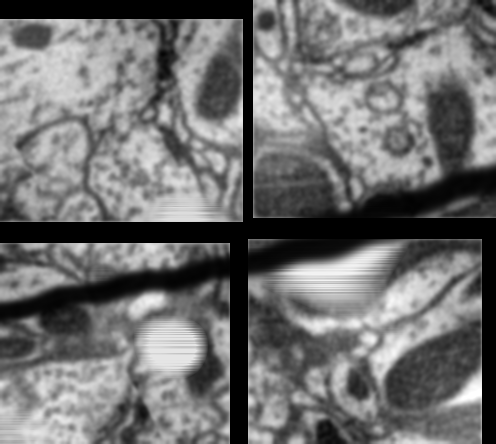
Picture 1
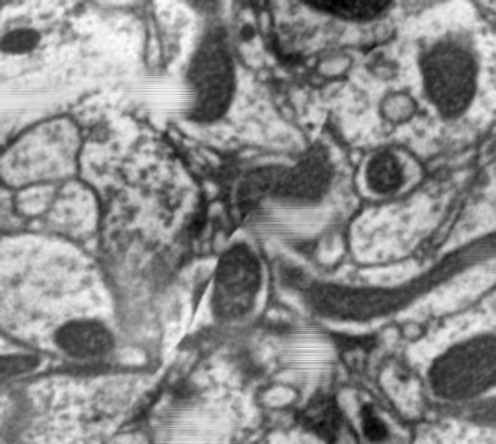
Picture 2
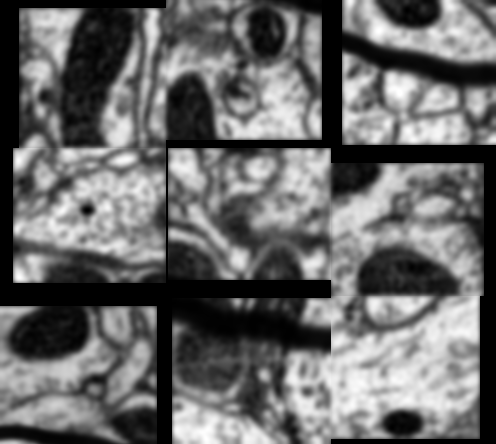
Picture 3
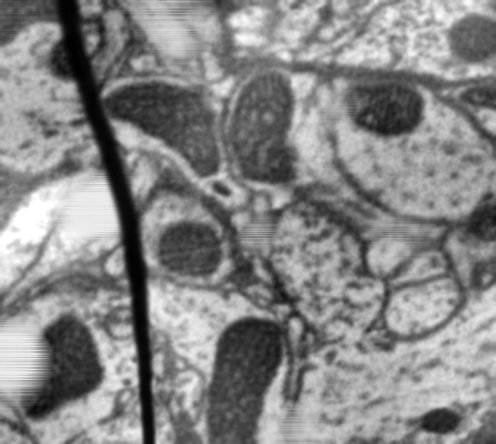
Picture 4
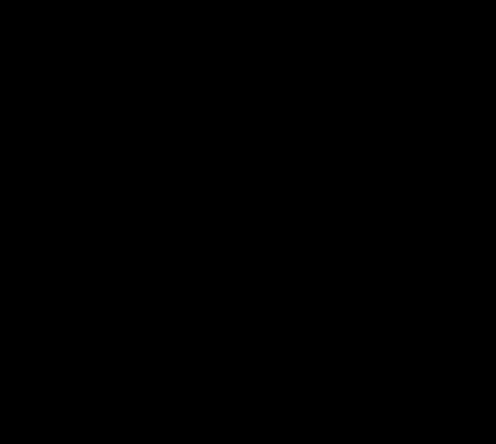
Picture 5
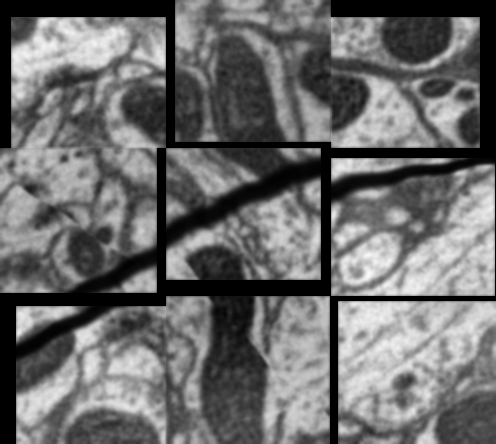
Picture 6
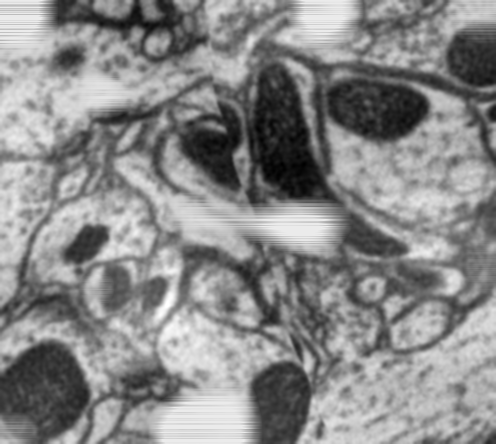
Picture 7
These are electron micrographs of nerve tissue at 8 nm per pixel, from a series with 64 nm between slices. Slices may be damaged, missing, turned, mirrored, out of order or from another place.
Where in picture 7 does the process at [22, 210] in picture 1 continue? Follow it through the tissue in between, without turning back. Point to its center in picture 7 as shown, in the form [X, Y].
[428, 320]

